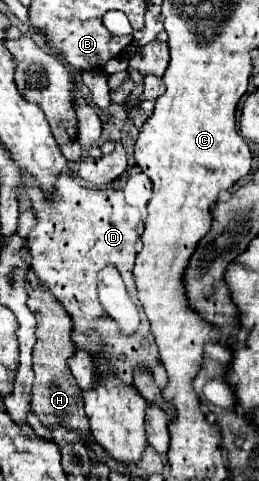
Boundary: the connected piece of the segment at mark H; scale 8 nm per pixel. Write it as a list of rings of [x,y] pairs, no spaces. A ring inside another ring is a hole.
[[[27,278],[27,306],[31,308],[33,316],[37,318],[37,342],[33,346],[33,390],[31,390],[31,410],[39,416],[41,424],[65,424],[67,428],[75,428],[77,432],[87,432],[85,412],[83,412],[83,396],[81,388],[77,386],[71,370],[69,370],[69,356],[75,350],[71,340],[71,318],[63,304],[43,286],[37,278]]]

